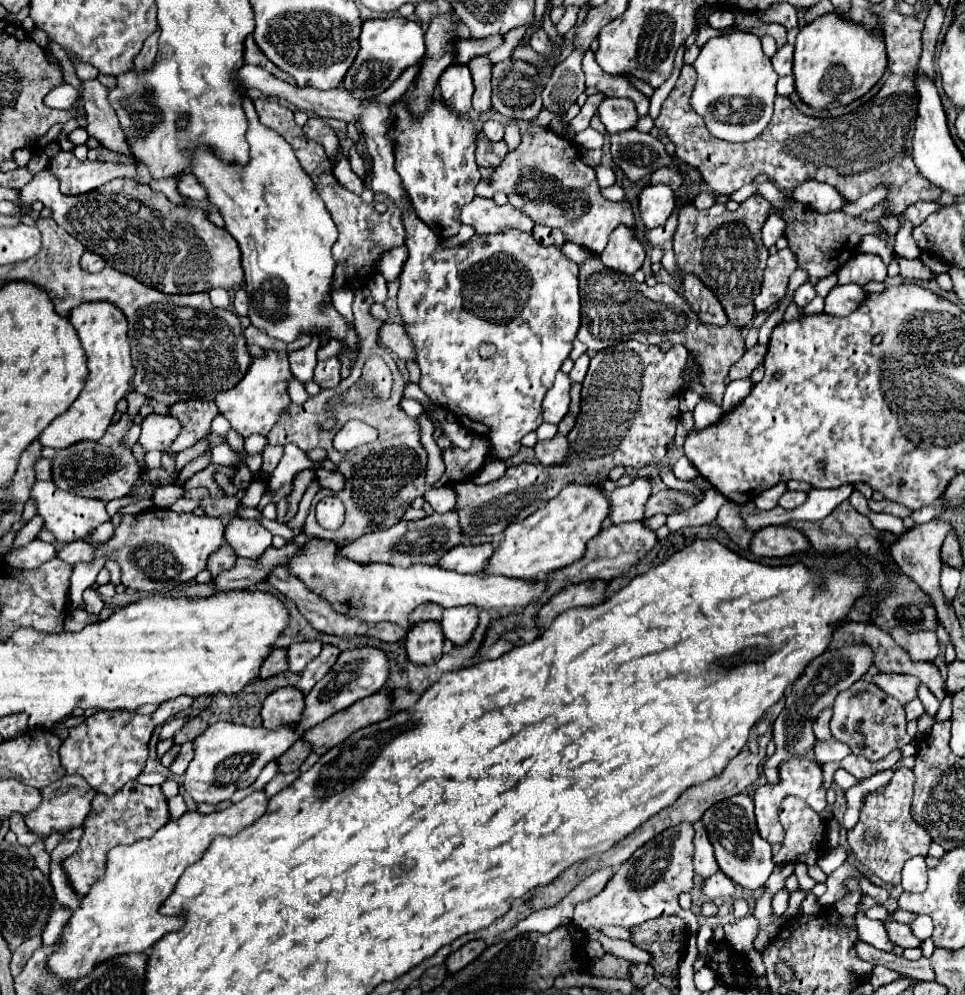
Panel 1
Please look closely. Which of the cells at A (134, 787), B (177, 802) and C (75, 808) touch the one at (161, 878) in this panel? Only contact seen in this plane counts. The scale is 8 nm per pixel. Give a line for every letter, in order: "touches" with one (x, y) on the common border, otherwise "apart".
A: touches (122, 844)
B: touches (180, 816)
C: apart

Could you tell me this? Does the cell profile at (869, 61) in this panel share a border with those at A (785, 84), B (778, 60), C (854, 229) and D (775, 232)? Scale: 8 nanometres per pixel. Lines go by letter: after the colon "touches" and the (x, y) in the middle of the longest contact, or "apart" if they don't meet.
A: touches (794, 81)
B: touches (792, 58)
C: apart
D: apart

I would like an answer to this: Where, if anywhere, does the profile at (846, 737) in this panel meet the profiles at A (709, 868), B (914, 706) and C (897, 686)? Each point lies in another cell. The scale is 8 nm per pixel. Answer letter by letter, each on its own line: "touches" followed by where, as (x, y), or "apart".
A: apart
B: touches (904, 713)
C: touches (887, 693)

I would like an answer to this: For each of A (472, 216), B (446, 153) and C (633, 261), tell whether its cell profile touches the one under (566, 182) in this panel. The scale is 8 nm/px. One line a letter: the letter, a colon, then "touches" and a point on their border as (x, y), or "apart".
A: touches (522, 211)
B: touches (476, 186)
C: touches (611, 233)

